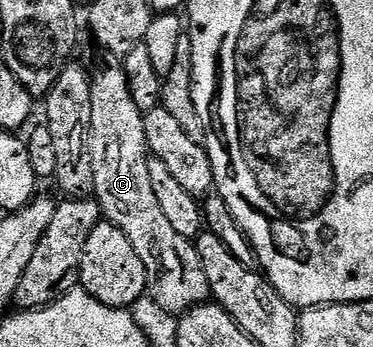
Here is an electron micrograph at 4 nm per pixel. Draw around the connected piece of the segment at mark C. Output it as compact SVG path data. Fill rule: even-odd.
M120 65L103 71L91 81L89 151L95 168L95 201L101 205L104 221L121 229L123 236L131 240L135 256L143 262L147 298L163 313L174 316L206 305L211 295L207 272L203 272L197 247L171 228L151 189L151 155L145 142L145 114L132 100L131 88L127 88L127 76Z

